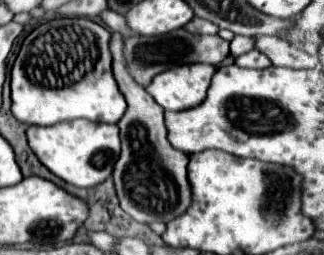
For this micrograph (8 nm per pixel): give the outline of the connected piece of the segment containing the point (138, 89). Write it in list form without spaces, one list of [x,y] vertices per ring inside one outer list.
[[[112,32],[110,52],[114,60],[112,62],[114,78],[128,102],[128,110],[118,122],[120,138],[122,138],[122,154],[114,166],[114,184],[116,184],[120,206],[126,214],[130,214],[134,220],[144,224],[156,220],[170,222],[172,218],[186,212],[186,208],[190,206],[190,184],[186,180],[188,154],[172,148],[172,144],[166,140],[166,124],[164,124],[162,108],[158,108],[158,104],[154,104],[146,88],[140,86],[130,76],[124,58],[122,34]]]

